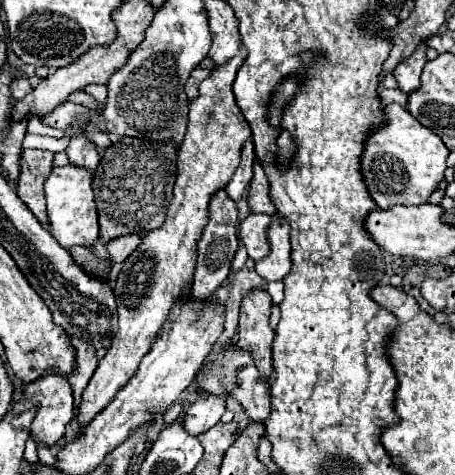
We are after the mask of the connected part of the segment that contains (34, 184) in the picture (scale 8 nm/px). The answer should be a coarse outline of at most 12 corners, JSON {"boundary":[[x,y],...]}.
{"boundary":[[24,150],[18,196],[48,226],[44,182],[54,168],[48,150]]}

